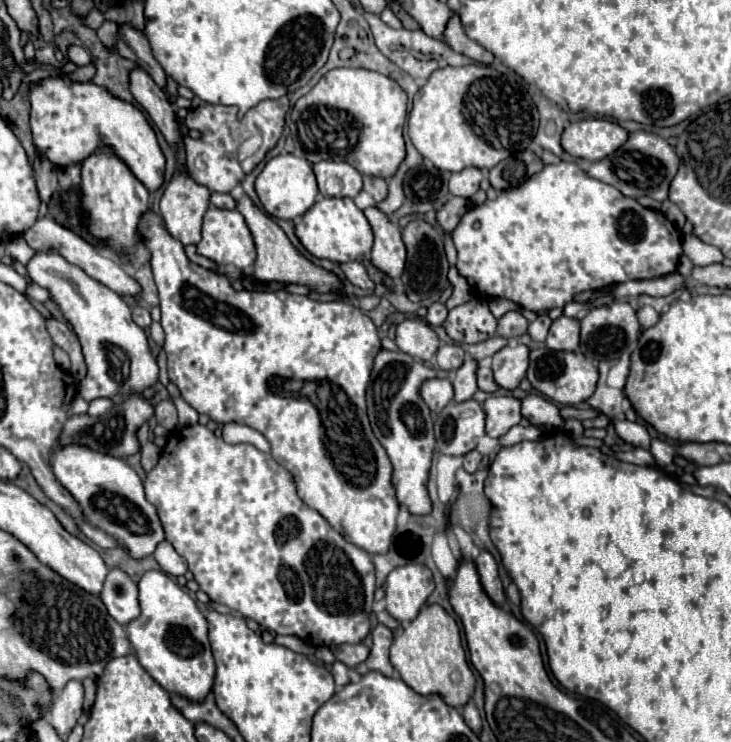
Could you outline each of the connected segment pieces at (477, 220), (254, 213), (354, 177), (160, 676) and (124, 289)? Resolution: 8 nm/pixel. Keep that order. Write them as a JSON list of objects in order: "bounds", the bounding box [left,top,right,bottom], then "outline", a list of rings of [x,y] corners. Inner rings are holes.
[{"bounds":[452,162,682,312],"outline":[[[576,162],[548,164],[548,166],[542,168],[542,172],[530,176],[530,180],[526,180],[518,188],[502,190],[496,200],[486,200],[484,204],[472,206],[460,218],[458,226],[452,230],[452,240],[454,240],[456,252],[458,252],[456,268],[458,268],[460,276],[464,276],[468,280],[468,286],[472,288],[474,296],[484,298],[484,300],[488,300],[488,298],[504,298],[504,300],[516,302],[522,310],[532,310],[532,312],[544,312],[544,310],[552,310],[552,308],[564,308],[568,302],[574,300],[576,294],[586,292],[586,290],[604,288],[604,286],[610,286],[610,284],[626,282],[626,280],[642,280],[642,278],[648,278],[650,280],[650,278],[660,278],[660,276],[672,274],[676,270],[676,266],[678,266],[678,258],[682,256],[680,232],[678,232],[678,228],[662,212],[644,208],[636,200],[630,200],[628,196],[622,196],[622,192],[618,192],[618,188],[610,188],[610,184],[602,184],[600,180],[594,180],[594,178],[586,176],[586,172]]]},{"bounds":[236,194,340,292],"outline":[[[246,194],[236,202],[236,210],[244,216],[244,220],[246,220],[248,228],[250,228],[250,232],[254,236],[254,242],[256,242],[258,258],[254,262],[254,276],[258,280],[264,280],[264,282],[270,282],[270,280],[276,280],[276,282],[296,282],[296,284],[310,286],[316,292],[328,292],[330,288],[340,288],[338,278],[334,274],[326,272],[324,268],[314,266],[304,256],[300,256],[300,252],[286,238],[284,230],[268,214],[264,214]]]},{"bounds":[314,162,362,198],"outline":[[[318,162],[314,164],[318,190],[322,196],[348,196],[354,198],[362,190],[360,172],[346,162]],[[336,184],[336,188],[332,188]]]},{"bounds":[126,570,214,700],"outline":[[[150,570],[140,584],[140,616],[126,626],[128,640],[144,670],[166,690],[188,700],[202,700],[214,682],[214,658],[208,642],[208,622],[196,602],[164,572]]]},{"bounds":[22,218,142,298],"outline":[[[40,218],[38,220],[38,226],[34,226],[34,228],[30,228],[28,232],[24,232],[22,234],[24,236],[24,240],[28,242],[28,246],[30,248],[34,248],[34,250],[44,250],[44,248],[56,248],[68,262],[72,262],[72,264],[76,264],[76,266],[80,266],[90,278],[94,278],[94,280],[98,280],[100,284],[104,284],[104,286],[108,286],[110,290],[114,290],[114,292],[118,292],[120,296],[132,296],[132,298],[138,298],[138,294],[142,292],[142,288],[140,288],[140,284],[134,280],[134,278],[130,278],[126,272],[124,272],[124,268],[120,266],[120,264],[116,264],[114,260],[110,260],[110,258],[106,258],[106,256],[102,256],[92,244],[88,244],[86,240],[82,240],[78,234],[74,234],[72,230],[68,230],[68,228],[64,228],[64,226],[60,226],[56,220],[52,220],[52,218]]]}]

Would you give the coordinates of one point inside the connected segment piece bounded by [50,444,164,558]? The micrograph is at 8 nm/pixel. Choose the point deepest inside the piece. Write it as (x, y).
(110, 492)

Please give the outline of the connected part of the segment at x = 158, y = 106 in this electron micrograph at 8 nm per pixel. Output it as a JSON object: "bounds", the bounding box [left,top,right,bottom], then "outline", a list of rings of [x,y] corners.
{"bounds":[130,66,186,148],"outline":[[[140,66],[130,70],[130,92],[136,98],[136,102],[148,112],[154,124],[160,128],[168,144],[174,148],[176,142],[186,134],[186,128],[174,120],[174,108],[168,96],[156,86],[150,74]]]}

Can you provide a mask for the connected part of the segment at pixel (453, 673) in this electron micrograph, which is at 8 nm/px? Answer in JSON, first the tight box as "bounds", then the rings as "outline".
{"bounds":[390,604,476,708],"outline":[[[438,604],[424,606],[404,632],[390,646],[390,664],[400,672],[402,680],[418,694],[438,694],[452,708],[462,708],[470,702],[476,686],[474,672],[466,662],[456,620]]]}

